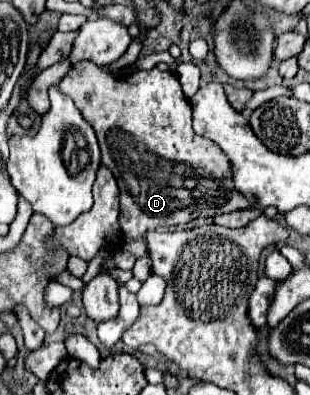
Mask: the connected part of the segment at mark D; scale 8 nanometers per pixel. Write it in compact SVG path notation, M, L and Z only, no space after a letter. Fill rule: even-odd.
M72 62L70 70L58 84L58 88L68 94L82 116L94 126L96 138L102 152L102 164L114 174L120 188L120 226L124 236L142 238L148 230L160 226L186 224L200 216L216 216L222 212L248 208L252 202L238 194L230 176L230 162L216 142L194 134L192 130L192 106L182 94L182 84L174 74L152 70L136 70L130 76L116 78L104 66L94 66L94 62ZM132 148L146 148L156 154L156 160L132 162Z

